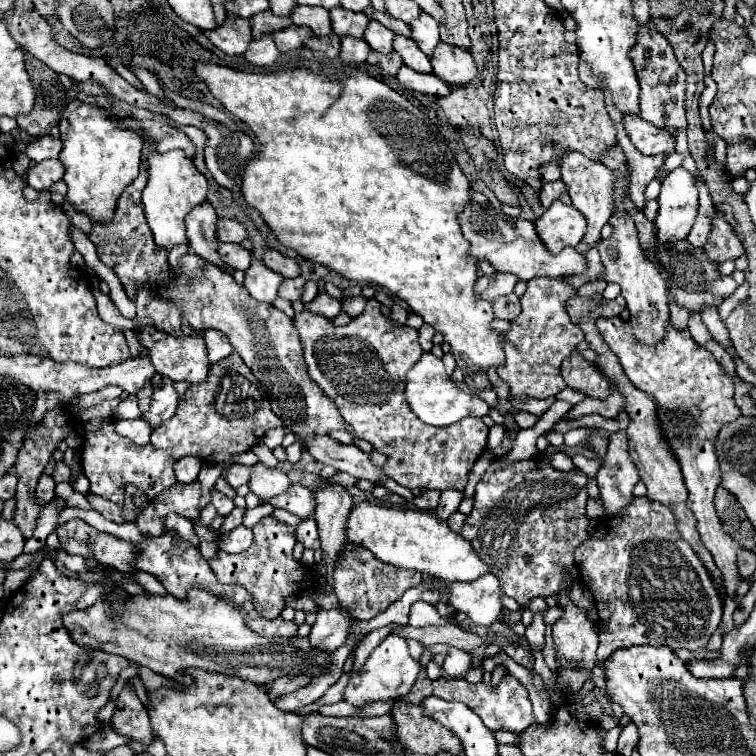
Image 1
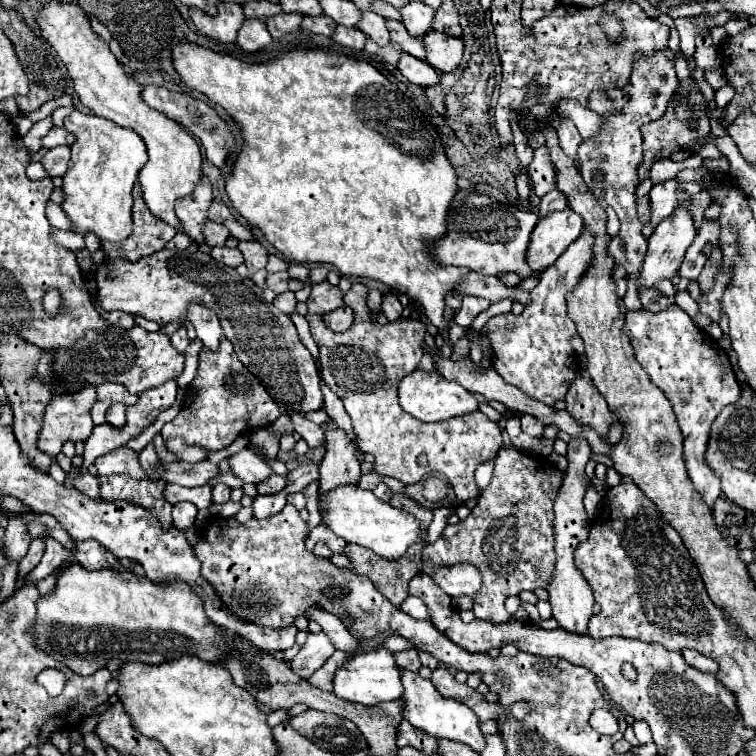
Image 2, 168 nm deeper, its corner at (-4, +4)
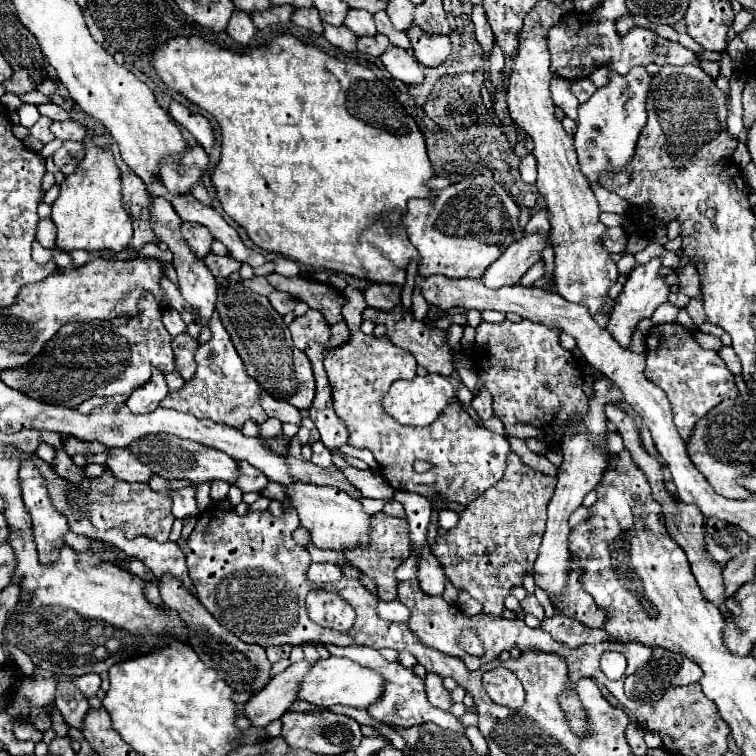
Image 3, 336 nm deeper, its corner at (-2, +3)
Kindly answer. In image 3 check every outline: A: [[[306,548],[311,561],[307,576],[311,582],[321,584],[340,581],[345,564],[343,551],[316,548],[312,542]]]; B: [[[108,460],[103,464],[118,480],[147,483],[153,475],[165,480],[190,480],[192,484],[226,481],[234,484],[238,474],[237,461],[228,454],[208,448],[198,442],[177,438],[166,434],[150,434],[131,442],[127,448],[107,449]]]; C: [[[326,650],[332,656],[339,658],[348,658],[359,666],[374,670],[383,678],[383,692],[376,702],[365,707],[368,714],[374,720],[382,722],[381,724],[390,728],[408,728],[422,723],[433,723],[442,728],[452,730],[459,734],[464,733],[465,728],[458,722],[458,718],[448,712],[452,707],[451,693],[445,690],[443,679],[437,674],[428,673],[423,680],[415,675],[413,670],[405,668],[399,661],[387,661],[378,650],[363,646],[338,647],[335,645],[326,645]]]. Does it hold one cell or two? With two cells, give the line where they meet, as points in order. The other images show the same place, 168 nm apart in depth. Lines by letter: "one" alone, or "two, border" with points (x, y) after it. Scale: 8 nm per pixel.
A: two, border (311, 563), (330, 560), (341, 566)
B: two, border (126, 449), (140, 461), (153, 474)
C: two, border (424, 680), (425, 696), (429, 703), (447, 711)

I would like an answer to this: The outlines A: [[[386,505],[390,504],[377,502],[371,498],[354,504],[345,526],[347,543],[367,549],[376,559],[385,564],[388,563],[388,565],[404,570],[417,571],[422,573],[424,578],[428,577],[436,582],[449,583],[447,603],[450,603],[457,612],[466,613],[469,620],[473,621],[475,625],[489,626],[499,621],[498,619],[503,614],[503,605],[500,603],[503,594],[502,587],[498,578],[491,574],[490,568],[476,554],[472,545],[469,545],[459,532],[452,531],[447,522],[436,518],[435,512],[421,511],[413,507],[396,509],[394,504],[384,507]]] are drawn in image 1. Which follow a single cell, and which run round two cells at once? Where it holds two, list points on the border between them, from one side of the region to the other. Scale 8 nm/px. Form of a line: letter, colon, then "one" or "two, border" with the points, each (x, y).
A: two, border (490, 574), (484, 573), (473, 580), (458, 580), (449, 583)

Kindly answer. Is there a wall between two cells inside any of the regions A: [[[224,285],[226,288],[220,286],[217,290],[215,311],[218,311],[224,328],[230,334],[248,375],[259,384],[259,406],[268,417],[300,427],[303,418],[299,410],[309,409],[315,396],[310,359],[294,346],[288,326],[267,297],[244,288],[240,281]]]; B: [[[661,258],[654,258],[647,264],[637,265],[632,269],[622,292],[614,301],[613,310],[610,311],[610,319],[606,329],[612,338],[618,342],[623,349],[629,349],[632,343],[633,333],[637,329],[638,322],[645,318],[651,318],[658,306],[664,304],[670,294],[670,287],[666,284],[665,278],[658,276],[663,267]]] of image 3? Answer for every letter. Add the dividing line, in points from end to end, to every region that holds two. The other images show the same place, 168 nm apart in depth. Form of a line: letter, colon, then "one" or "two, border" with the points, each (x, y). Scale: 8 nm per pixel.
A: two, border (261, 389), (273, 397), (284, 399), (299, 409)
B: one

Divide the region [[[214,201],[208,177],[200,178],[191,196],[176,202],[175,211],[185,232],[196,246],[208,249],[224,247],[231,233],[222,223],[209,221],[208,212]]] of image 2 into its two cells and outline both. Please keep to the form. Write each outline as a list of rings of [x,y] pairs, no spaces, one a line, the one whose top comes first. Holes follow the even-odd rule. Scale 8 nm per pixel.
[[[208,177],[200,178],[191,196],[176,202],[175,211],[185,232],[196,246],[205,247],[204,227],[209,220],[208,212],[214,201],[213,190]]]
[[[206,221],[204,227],[204,240],[205,247],[208,249],[218,247],[224,247],[227,239],[231,233],[228,231],[225,225],[222,223],[216,223],[215,221]]]

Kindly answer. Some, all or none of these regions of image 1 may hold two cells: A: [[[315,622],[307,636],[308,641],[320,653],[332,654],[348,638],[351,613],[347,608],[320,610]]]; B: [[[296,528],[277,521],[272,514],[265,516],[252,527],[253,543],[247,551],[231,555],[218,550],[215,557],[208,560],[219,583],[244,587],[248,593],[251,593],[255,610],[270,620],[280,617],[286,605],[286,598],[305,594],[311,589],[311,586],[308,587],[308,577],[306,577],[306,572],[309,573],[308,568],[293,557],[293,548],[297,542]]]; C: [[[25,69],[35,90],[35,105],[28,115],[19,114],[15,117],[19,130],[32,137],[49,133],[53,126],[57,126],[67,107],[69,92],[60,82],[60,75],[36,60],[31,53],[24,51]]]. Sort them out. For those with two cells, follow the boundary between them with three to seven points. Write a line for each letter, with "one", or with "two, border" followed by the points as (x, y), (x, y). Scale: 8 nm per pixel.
A: one
B: one
C: one

